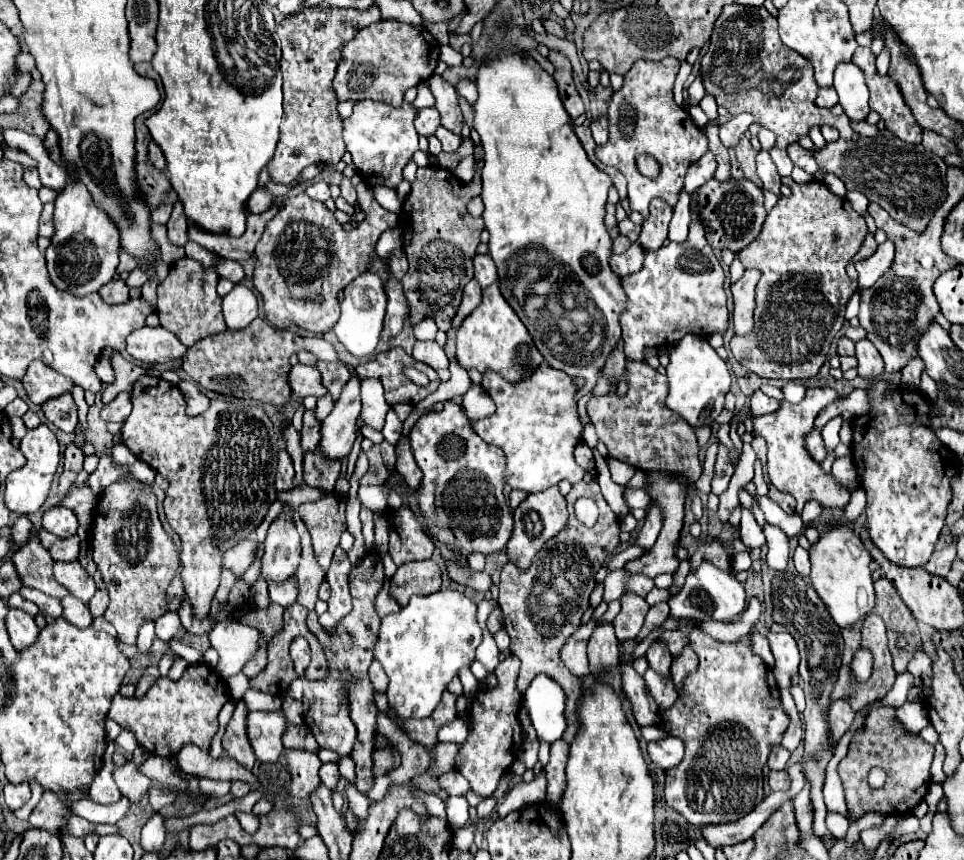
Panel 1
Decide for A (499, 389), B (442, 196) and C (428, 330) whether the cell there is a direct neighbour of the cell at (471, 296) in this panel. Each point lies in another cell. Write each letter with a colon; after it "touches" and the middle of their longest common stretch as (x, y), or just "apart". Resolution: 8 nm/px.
A: apart
B: touches (460, 302)
C: apart

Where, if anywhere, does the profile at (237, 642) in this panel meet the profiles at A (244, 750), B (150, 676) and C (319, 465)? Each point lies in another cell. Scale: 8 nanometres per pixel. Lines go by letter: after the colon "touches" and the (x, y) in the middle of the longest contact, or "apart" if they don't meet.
A: apart
B: apart
C: apart

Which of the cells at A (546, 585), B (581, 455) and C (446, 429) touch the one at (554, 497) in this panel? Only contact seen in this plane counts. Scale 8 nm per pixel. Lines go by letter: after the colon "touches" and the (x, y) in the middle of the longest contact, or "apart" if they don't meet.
A: touches (545, 542)
B: apart
C: touches (512, 529)

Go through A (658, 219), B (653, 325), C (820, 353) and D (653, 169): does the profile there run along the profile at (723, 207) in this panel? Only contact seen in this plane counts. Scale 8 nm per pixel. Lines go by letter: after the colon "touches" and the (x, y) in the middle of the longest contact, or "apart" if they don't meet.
A: apart
B: touches (700, 214)
C: touches (756, 237)
D: apart

